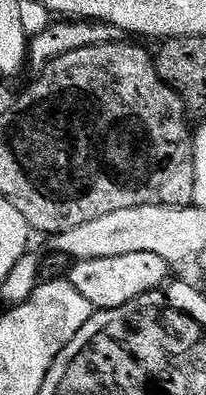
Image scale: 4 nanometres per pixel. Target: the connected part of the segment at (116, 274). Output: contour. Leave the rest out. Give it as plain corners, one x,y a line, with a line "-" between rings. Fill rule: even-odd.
119,254
119,258
95,258
79,260
67,272
71,286
91,302
95,310
122,308
127,302
135,302
149,292
164,289
170,283
170,261
159,258
159,254

